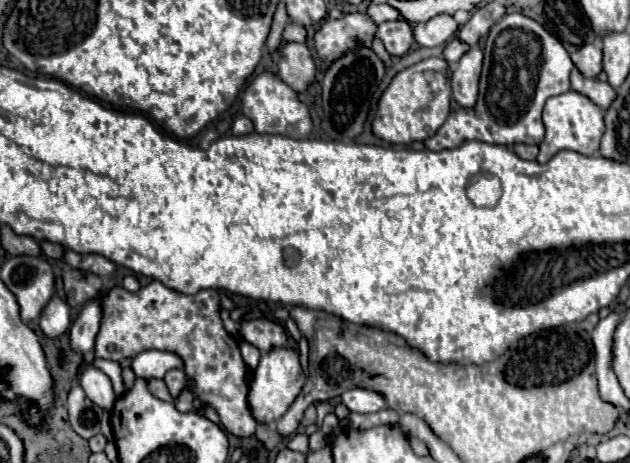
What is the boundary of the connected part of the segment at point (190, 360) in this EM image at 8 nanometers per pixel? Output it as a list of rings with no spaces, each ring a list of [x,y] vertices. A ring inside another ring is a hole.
[[[154,280],[138,292],[128,292],[122,286],[112,288],[104,296],[102,308],[104,314],[96,336],[96,358],[120,362],[150,348],[176,352],[184,360],[184,372],[196,384],[194,392],[184,388],[184,392],[176,398],[178,410],[192,410],[192,398],[198,396],[204,404],[218,412],[220,422],[228,432],[240,438],[254,434],[256,420],[248,404],[248,368],[240,356],[238,342],[226,332],[226,328],[222,332],[220,296],[216,290],[182,294]]]

